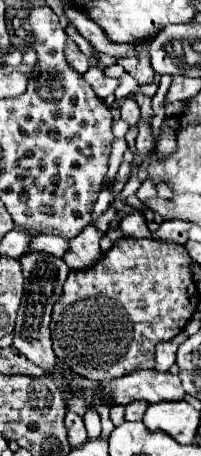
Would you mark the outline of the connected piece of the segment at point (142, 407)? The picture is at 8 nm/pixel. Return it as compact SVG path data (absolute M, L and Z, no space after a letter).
M131 401L131 403L127 403L125 419L127 421L141 421L145 411L147 411L147 407L149 407L149 403L145 403L145 401Z

